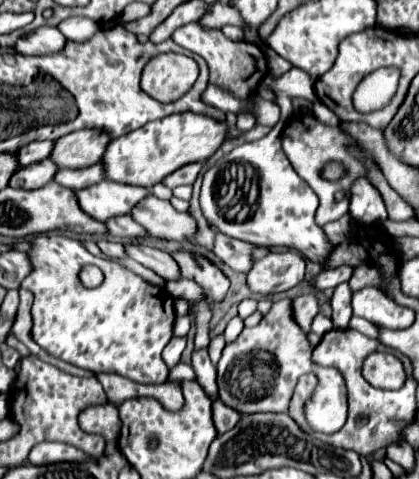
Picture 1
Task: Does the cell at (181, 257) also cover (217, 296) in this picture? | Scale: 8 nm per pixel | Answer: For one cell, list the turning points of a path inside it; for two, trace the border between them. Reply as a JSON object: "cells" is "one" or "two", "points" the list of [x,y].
{"cells":"one","points":[[204,277]]}

